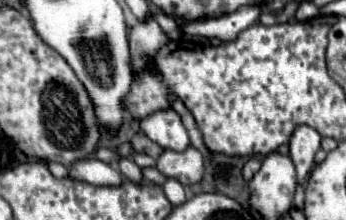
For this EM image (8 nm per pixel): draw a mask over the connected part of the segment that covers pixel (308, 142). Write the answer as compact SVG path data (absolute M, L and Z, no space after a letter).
M299 126L289 140L289 148L291 148L291 160L297 168L297 178L301 184L305 184L305 178L313 168L313 158L321 148L319 132L311 126Z

